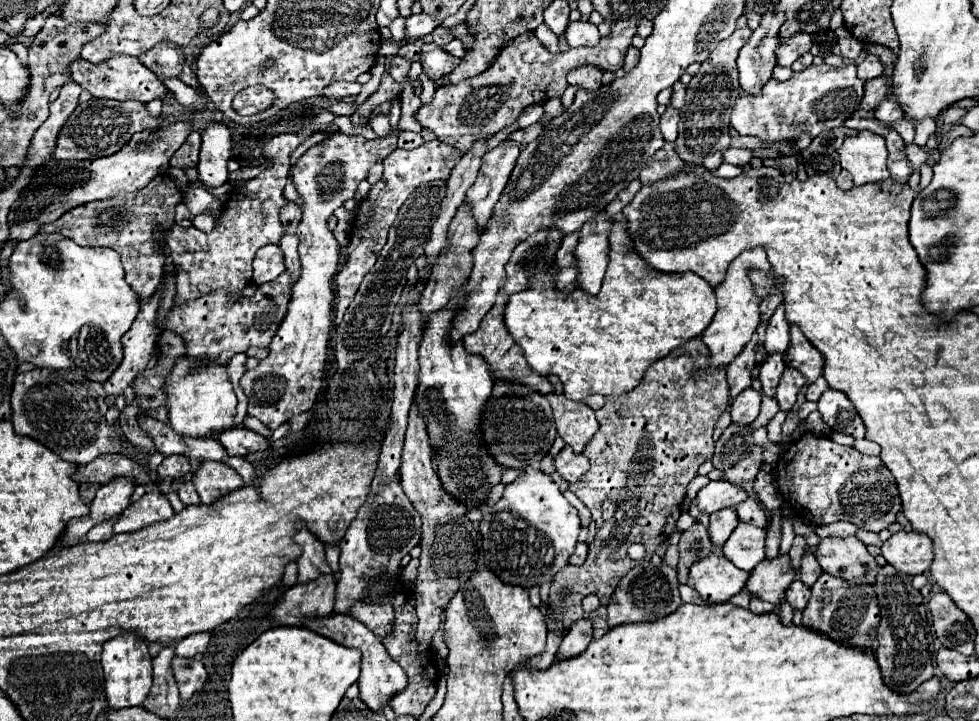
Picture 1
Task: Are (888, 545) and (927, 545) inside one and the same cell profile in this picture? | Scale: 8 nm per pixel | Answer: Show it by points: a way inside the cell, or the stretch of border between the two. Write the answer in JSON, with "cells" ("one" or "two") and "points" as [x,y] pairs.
{"cells":"one","points":[[905,557]]}

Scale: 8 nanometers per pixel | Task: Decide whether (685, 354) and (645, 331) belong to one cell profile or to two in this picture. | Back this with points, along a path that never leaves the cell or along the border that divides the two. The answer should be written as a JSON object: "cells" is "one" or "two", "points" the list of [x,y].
{"cells":"two","points":[[607,398],[626,394],[634,390],[643,380],[645,372],[657,360],[662,360],[675,348],[687,342],[687,340],[700,336]]}

